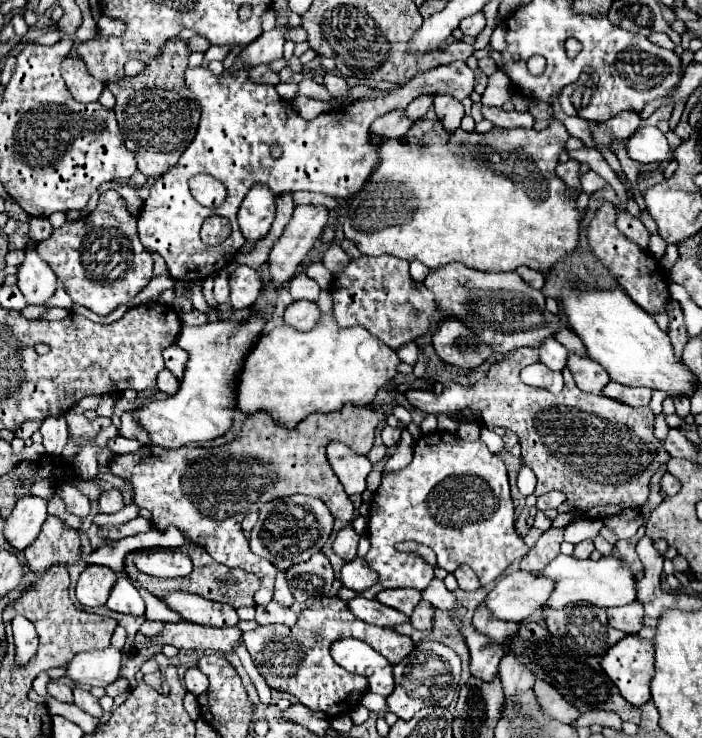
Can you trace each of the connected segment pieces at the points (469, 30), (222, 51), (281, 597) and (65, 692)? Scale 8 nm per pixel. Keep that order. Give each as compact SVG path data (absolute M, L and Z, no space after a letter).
M478 12L478 14L474 14L474 16L464 18L464 20L460 22L460 30L462 30L462 34L466 34L466 36L478 36L478 34L482 32L484 24L486 24L484 14Z
M211 45L204 53L204 62L209 64L212 61L223 61L231 50L232 48L228 48L228 46L220 47Z
M278 572L278 576L276 576L276 584L274 584L274 602L278 602L278 604L282 604L282 606L290 606L292 602L294 602L294 598L292 598L292 594L290 594L290 588L288 588L288 582L286 582L286 578L284 578L284 574L282 572Z
M50 682L50 684L48 684L48 694L54 696L56 700L60 700L60 702L68 702L68 704L72 704L72 690L70 690L68 686L64 686L64 684Z

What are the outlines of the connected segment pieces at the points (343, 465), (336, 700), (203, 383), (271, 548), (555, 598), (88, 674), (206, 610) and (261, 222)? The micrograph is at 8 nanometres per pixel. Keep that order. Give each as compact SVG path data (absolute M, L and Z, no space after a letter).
M330 442L328 462L340 478L348 496L362 494L366 490L366 476L372 472L372 462L368 460L368 456L356 454L342 442Z
M340 598L316 600L312 606L300 612L298 622L292 628L284 624L268 624L268 626L258 626L252 632L244 632L242 636L254 664L258 666L260 674L266 678L270 688L290 692L300 700L300 704L304 704L310 710L324 712L328 718L350 712L366 692L364 676L352 674L332 660L330 646L338 638L358 638L362 642L368 642L392 665L400 662L404 656L408 656L414 646L412 638L398 634L396 630L388 630L384 626L372 626L354 618L348 612L346 602Z
M254 314L242 322L208 322L204 326L182 326L176 344L190 354L184 382L174 396L150 402L136 410L138 422L148 430L150 442L162 448L180 448L224 436L232 430L236 412L236 382L244 358L262 334L264 320Z
M294 494L288 498L274 498L260 508L260 518L250 530L250 550L272 562L278 570L288 570L296 562L308 560L320 552L332 532L334 518L328 506L312 496Z
M560 554L544 570L540 570L540 574L554 582L554 590L544 604L546 608L552 610L562 610L568 604L578 604L578 602L588 602L600 608L612 608L612 606L626 606L628 602L636 600L636 578L614 556L602 556L598 562L594 562Z
M108 646L104 650L86 650L74 654L74 658L64 666L66 678L84 686L112 684L120 674L120 650Z
M168 592L162 602L178 612L184 620L202 624L202 626L234 626L238 624L238 614L230 604L220 604L220 602L210 602L198 594L190 592Z
M254 184L238 210L238 224L248 242L264 238L274 222L276 194L266 184Z

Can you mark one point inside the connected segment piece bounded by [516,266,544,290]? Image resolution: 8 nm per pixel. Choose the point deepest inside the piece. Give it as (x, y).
(533, 277)

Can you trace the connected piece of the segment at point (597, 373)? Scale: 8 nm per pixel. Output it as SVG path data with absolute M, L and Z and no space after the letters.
M570 352L568 366L574 374L574 380L578 382L578 388L584 390L584 392L602 394L604 386L610 382L606 370L602 366L598 366L596 362L592 362L590 358L586 358L586 356Z

